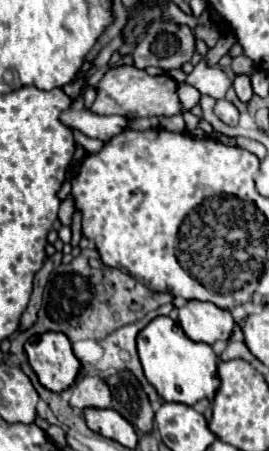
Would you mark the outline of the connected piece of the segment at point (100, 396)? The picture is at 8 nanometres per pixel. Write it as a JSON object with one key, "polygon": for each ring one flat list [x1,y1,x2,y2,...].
{"polygon":[[84,376,70,390,70,406,78,410,110,408,110,400,110,390,98,376]]}

